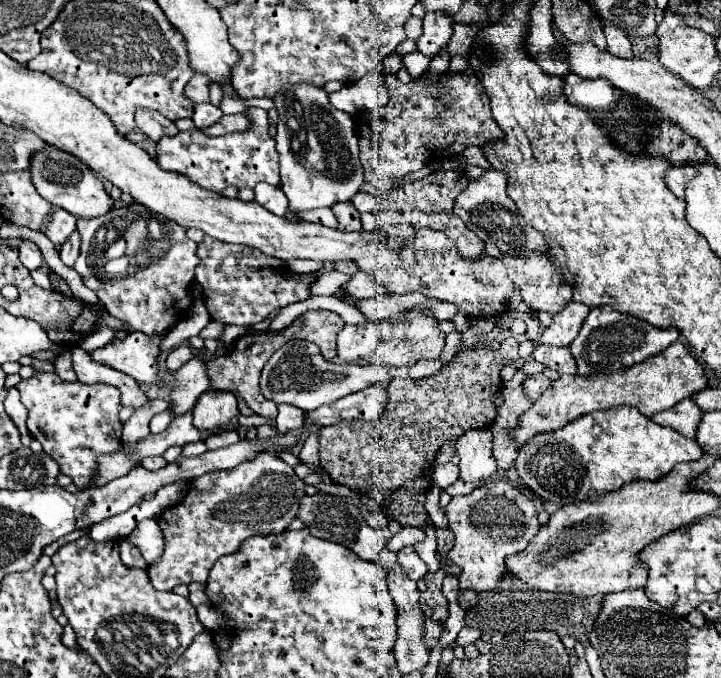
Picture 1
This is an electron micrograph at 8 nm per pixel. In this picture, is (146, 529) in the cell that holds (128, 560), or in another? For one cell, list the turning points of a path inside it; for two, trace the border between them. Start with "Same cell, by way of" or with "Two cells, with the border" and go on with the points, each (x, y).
Two cells, with the border (125, 539), (126, 541), (128, 541), (129, 544), (131, 544), (131, 546), (134, 546), (135, 548), (138, 548), (141, 551), (142, 557), (150, 565)

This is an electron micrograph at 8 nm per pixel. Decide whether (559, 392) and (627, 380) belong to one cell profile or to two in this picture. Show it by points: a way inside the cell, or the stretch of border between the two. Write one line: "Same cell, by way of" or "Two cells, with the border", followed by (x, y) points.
Same cell, by way of (592, 389)

